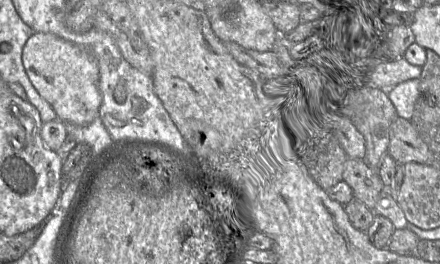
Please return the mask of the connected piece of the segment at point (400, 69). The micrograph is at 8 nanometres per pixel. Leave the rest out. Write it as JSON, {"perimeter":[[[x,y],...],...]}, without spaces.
{"perimeter":[[[403,56],[394,60],[379,60],[370,83],[388,92],[399,83],[420,79],[421,72],[422,67],[410,64]]]}

